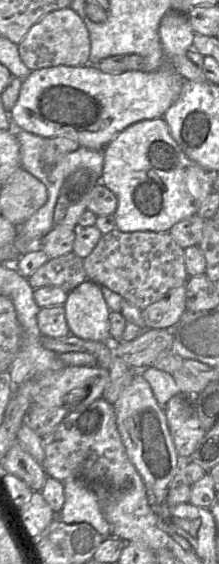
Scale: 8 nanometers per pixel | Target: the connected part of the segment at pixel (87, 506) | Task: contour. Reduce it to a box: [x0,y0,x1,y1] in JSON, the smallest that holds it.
[57,480,111,538]

